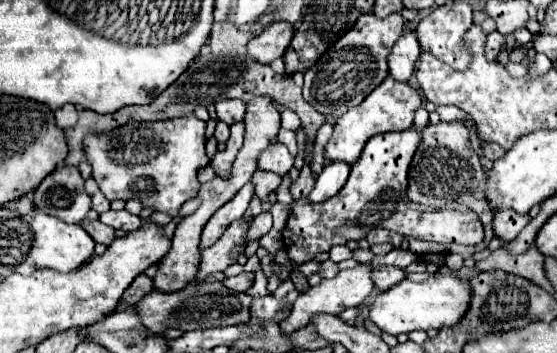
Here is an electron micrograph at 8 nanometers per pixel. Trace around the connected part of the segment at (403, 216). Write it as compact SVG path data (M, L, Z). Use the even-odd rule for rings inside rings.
M404 129L396 133L384 133L372 137L360 159L352 165L350 177L342 191L332 199L312 205L308 199L294 201L292 215L284 229L284 247L292 261L306 263L312 255L328 251L334 245L344 245L348 239L364 239L370 229L384 227L396 231L404 237L438 241L438 243L460 243L460 245L478 245L484 239L484 229L468 207L454 205L436 211L418 209L408 197L408 167L412 157L422 141L422 129Z

